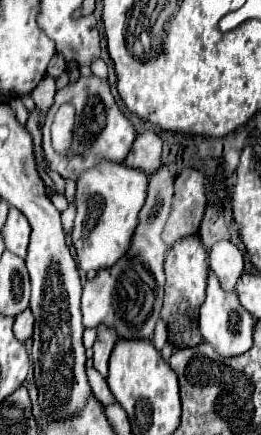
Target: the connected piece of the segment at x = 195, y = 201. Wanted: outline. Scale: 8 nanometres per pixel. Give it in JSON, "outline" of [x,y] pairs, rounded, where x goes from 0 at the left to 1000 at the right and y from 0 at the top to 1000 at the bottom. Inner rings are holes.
{"outline":[[[739,386],[693,391],[670,409],[663,483],[625,529],[625,556],[655,570],[670,556],[747,543],[793,474],[778,400]]]}

